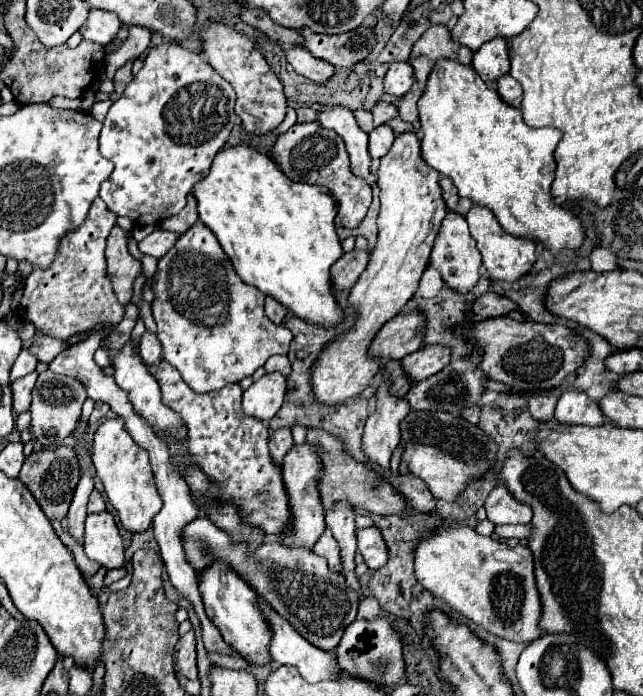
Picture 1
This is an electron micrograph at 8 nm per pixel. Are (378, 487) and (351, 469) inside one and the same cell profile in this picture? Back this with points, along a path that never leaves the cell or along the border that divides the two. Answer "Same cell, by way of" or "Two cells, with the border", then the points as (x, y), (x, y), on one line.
Same cell, by way of (363, 476)

